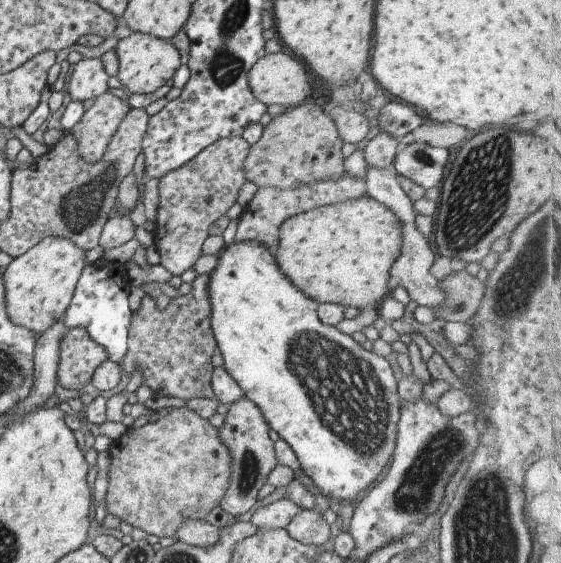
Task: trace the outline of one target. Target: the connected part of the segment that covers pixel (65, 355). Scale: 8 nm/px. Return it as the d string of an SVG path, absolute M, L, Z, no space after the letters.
M83 327L69 329L59 347L56 385L69 391L81 391L91 384L93 371L108 357L107 349L95 343Z

